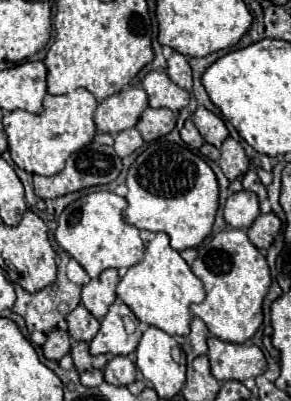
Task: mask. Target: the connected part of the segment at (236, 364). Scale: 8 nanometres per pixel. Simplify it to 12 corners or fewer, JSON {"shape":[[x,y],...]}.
{"shape":[[217,336],[207,344],[211,374],[219,382],[245,382],[267,368],[255,344]]}

